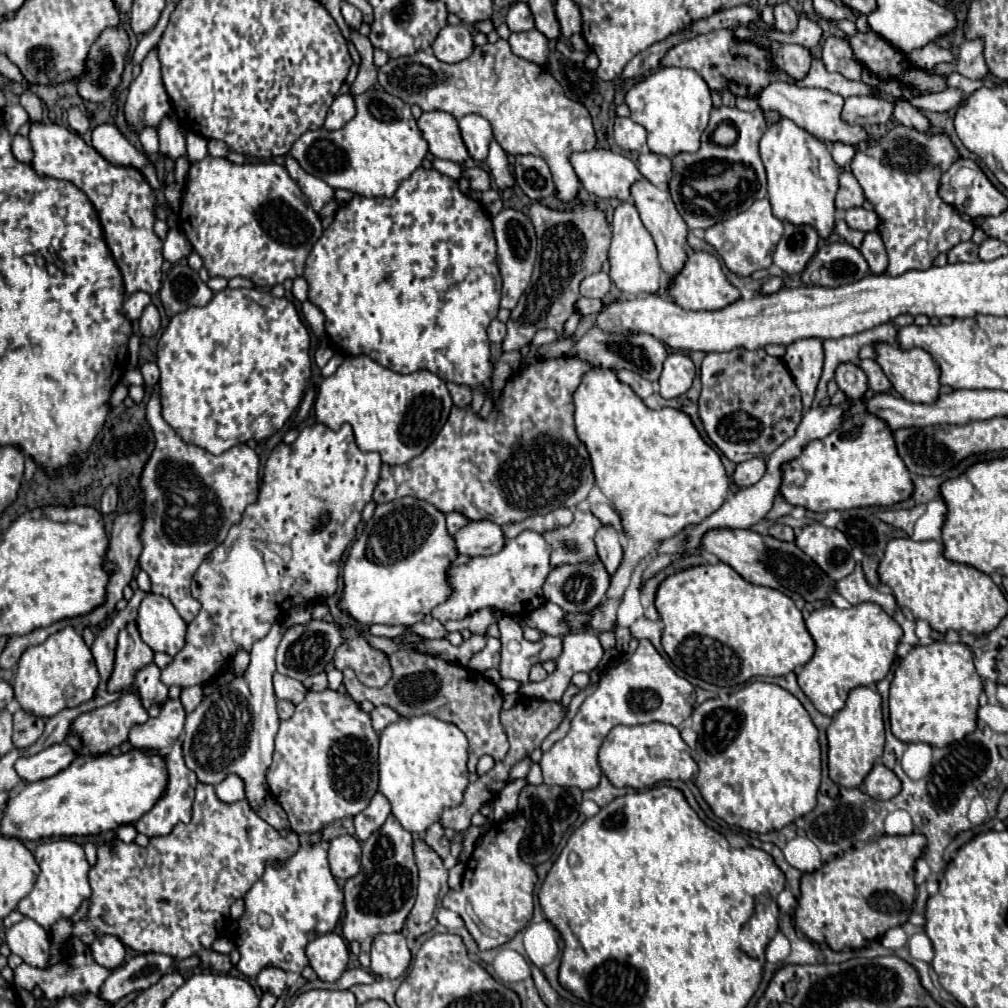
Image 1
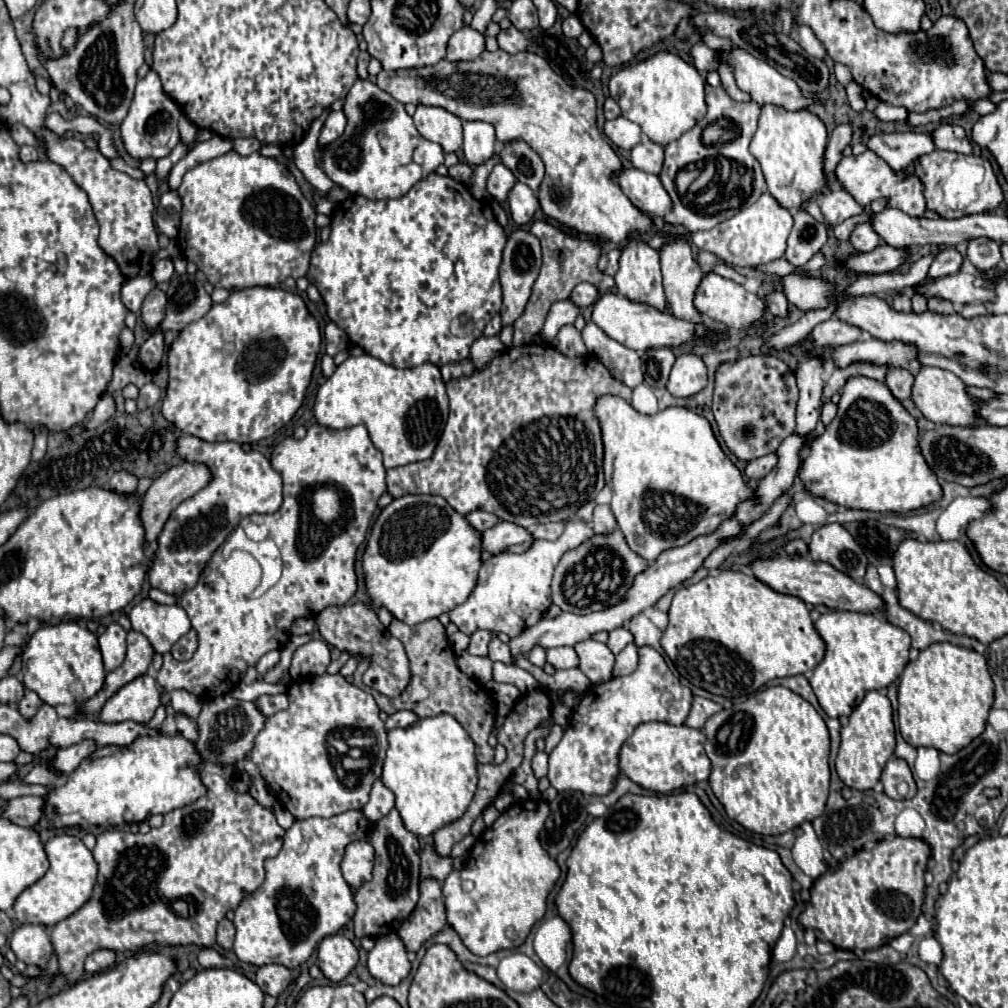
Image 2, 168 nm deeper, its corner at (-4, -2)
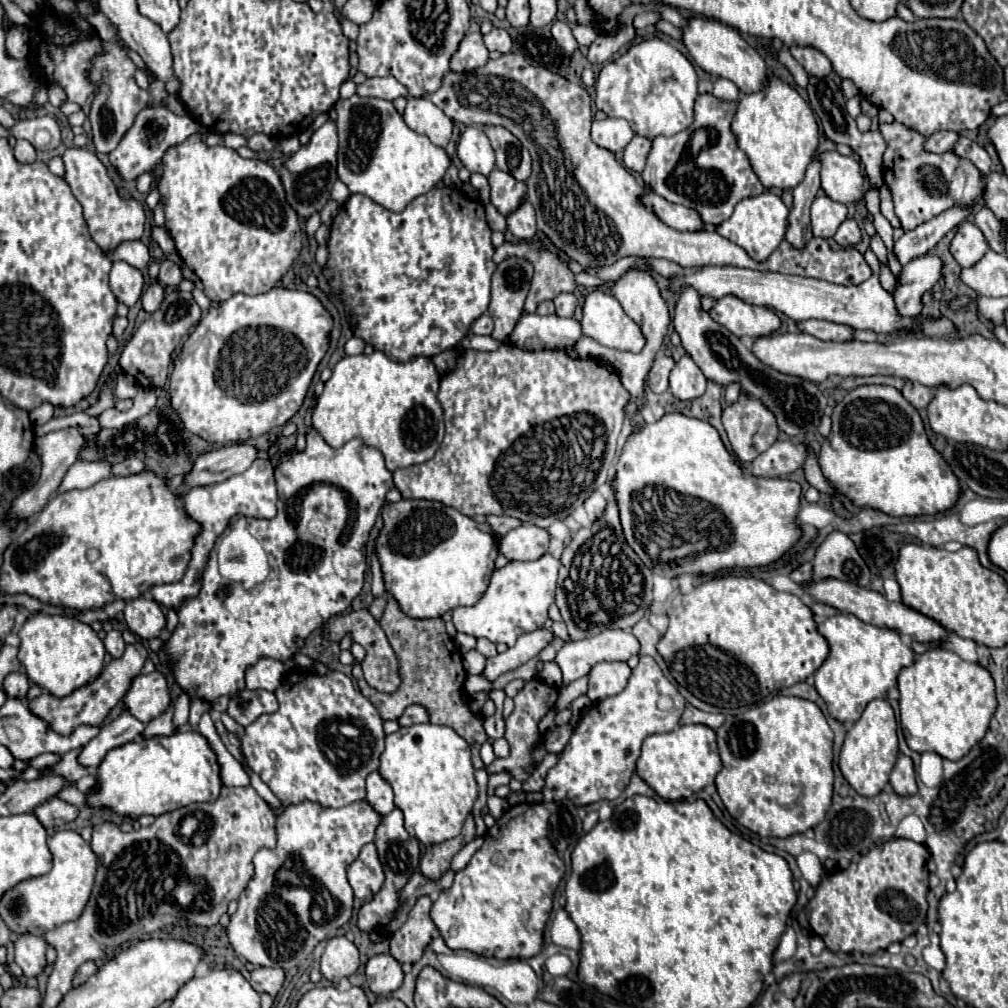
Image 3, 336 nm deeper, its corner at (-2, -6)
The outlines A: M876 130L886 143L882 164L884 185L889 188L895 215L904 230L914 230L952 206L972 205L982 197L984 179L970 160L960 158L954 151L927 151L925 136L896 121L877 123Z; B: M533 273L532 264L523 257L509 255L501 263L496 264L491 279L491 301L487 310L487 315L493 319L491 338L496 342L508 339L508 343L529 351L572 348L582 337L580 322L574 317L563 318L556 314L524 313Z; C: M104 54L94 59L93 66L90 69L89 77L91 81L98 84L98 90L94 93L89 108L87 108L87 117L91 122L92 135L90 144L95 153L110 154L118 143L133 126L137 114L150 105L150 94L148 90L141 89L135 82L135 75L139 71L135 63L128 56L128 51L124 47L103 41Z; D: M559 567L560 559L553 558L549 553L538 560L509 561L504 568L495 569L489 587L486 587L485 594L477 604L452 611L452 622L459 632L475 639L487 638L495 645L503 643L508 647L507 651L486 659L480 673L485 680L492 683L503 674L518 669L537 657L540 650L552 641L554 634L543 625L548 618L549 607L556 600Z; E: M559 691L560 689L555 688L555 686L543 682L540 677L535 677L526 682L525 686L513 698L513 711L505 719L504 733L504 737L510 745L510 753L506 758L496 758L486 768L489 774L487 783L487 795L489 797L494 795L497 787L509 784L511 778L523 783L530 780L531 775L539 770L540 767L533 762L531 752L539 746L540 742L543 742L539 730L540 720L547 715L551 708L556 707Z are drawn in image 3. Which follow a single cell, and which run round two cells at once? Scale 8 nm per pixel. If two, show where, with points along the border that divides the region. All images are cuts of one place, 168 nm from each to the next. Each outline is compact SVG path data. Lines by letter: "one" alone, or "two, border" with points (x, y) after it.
A: one
B: two, border (524, 313), (514, 324), (508, 338)
C: one
D: two, border (542, 627), (523, 633), (512, 646), (508, 647)
E: two, border (489, 775), (495, 771), (504, 770), (512, 777)

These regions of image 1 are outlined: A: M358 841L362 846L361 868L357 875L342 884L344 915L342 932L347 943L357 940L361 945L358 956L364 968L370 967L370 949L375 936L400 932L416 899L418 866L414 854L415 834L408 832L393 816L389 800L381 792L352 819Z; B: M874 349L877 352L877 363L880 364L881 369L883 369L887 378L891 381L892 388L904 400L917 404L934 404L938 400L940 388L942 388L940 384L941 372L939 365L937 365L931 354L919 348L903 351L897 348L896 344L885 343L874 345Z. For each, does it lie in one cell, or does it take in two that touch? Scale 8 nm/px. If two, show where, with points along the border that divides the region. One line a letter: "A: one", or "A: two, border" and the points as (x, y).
A: two, border (392, 813), (377, 829), (360, 841)
B: one

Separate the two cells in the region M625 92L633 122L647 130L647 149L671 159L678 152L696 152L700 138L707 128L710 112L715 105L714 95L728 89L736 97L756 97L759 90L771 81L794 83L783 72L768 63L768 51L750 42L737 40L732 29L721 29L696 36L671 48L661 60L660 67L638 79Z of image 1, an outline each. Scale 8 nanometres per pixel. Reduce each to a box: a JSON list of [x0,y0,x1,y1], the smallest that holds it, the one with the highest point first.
[[660,29,794,97],[624,66,715,159]]

